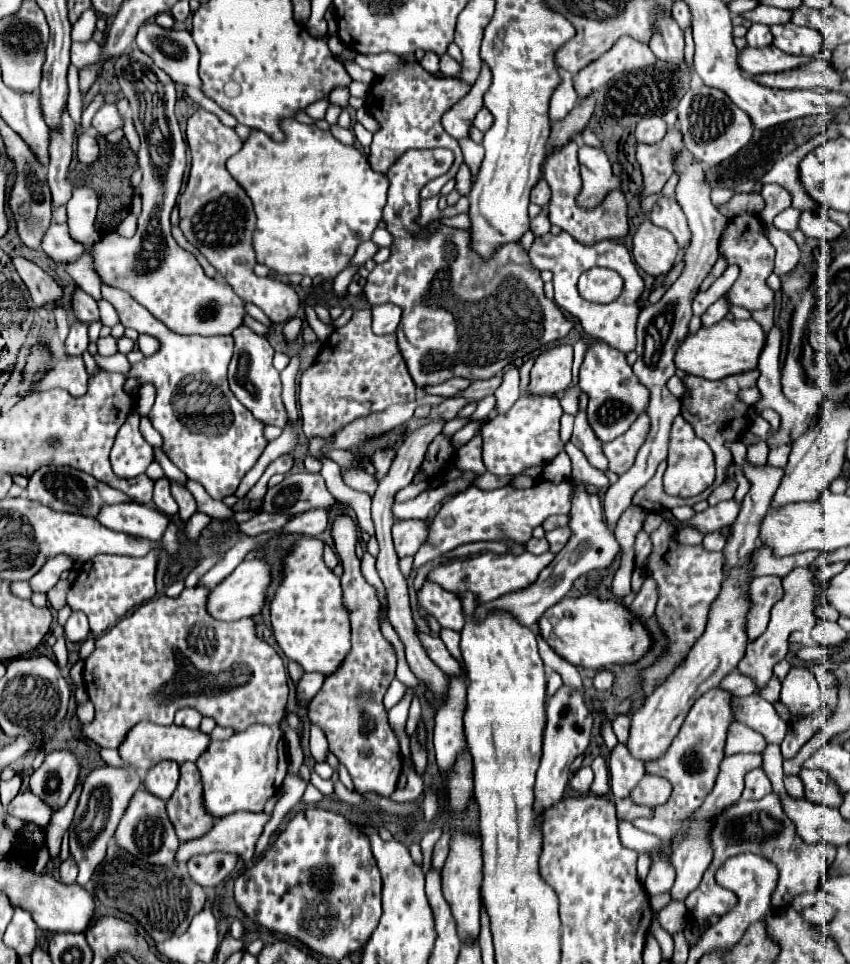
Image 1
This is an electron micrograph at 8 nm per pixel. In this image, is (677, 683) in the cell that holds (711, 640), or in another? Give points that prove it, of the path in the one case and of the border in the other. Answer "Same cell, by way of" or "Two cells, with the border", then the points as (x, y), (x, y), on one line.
Same cell, by way of (700, 665)

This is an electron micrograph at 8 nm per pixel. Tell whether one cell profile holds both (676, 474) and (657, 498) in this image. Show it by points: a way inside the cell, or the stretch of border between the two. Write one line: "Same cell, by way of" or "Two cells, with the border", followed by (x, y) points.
Two cells, with the border (666, 462), (663, 482), (664, 490), (669, 495), (680, 498), (696, 497), (713, 486)

